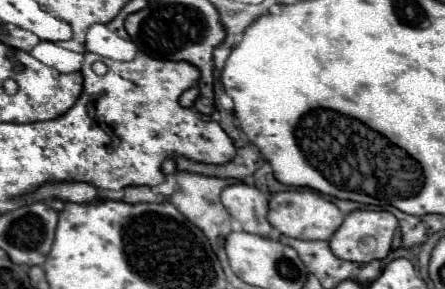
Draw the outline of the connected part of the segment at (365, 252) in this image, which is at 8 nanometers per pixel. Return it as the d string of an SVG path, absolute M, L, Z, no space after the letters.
M355 210L347 214L345 222L339 226L339 230L331 236L329 246L331 252L349 262L371 262L371 260L383 260L393 244L393 234L397 230L397 218L391 212L375 212L375 210Z

